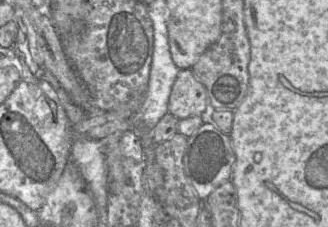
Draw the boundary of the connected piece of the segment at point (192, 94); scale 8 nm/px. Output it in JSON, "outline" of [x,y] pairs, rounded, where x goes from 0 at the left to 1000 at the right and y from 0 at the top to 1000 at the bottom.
{"outline":[[[582,304],[543,317],[512,445],[512,498],[543,529],[579,511],[634,511],[637,454],[628,388]]]}

